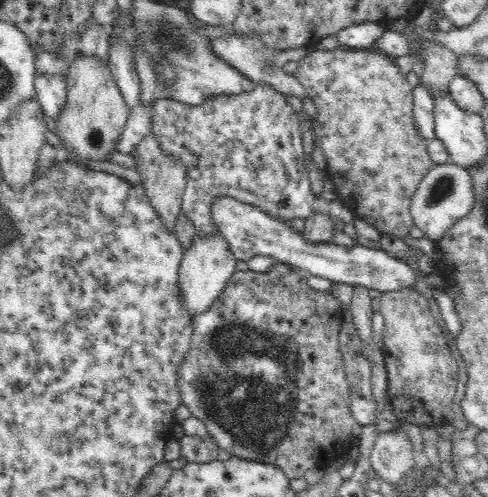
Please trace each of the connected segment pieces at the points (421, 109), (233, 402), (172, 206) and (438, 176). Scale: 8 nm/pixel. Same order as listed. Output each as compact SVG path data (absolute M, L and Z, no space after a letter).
M419 83L412 87L412 118L416 135L424 141L435 138L432 116L432 97L429 89Z
M282 261L274 262L264 272L255 272L250 269L235 270L228 279L226 286L208 305L208 308L193 315L195 334L192 349L186 365L180 372L179 382L184 394L183 403L191 407L192 416L196 416L205 423L210 436L218 443L222 453L280 466L291 481L304 479L305 472L313 467L324 470L330 463L336 461L350 445L352 440L351 428L357 423L356 418L354 418L352 386L348 383L346 377L348 373L339 350L342 302L336 299L331 289L328 291L314 289L308 280L307 273Z
M154 133L148 134L148 137L140 142L133 156L140 158L137 170L144 180L143 186L148 197L150 197L150 201L160 211L160 215L164 217L168 227L174 229L178 211L181 210L184 192L188 186L188 176L190 176L186 161L180 155L165 151L159 135Z
M451 161L447 164L432 165L411 196L409 215L413 226L416 226L426 238L435 242L469 211L472 197L470 179L462 166Z

